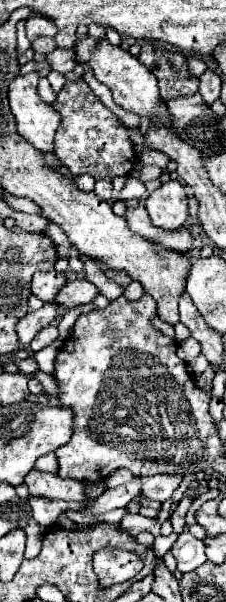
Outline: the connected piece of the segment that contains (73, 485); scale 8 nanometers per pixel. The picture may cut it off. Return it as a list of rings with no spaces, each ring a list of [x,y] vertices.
[[[31,471],[25,477],[31,495],[45,499],[63,499],[63,501],[85,501],[85,483],[73,479],[61,479],[53,473]]]

